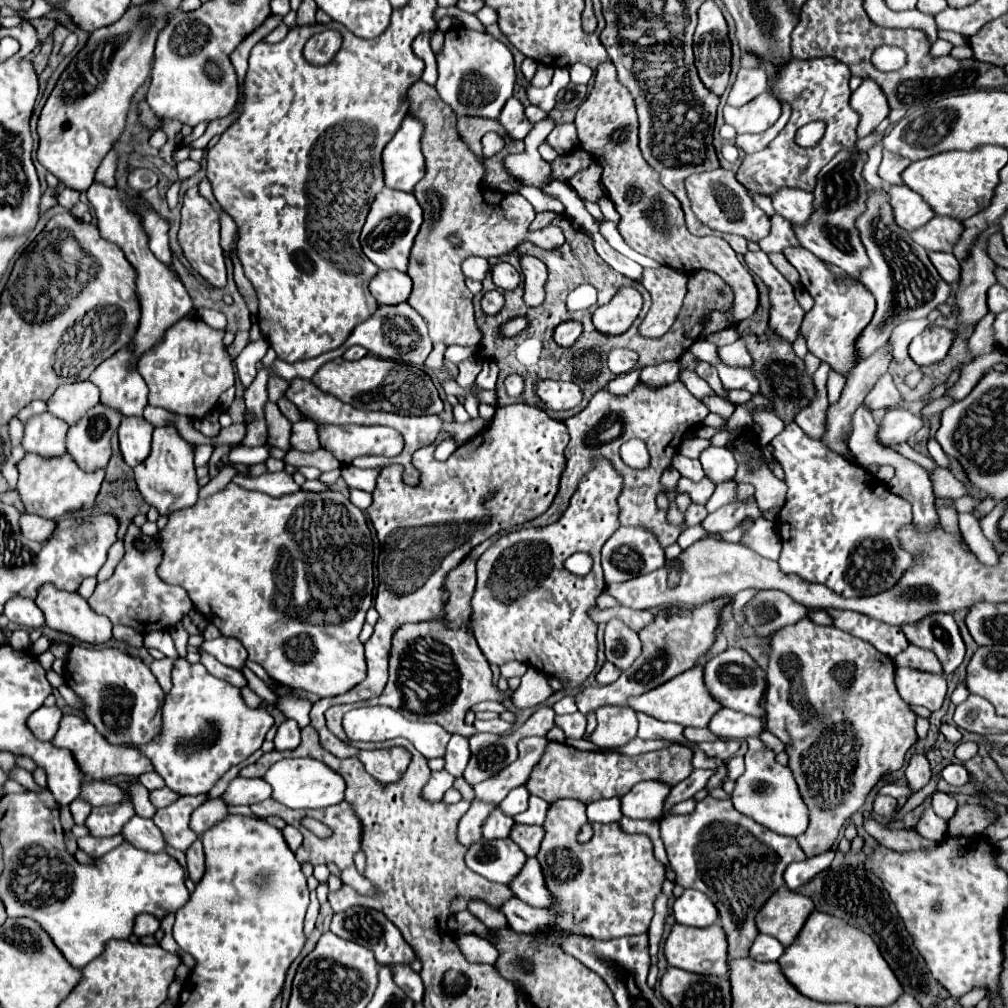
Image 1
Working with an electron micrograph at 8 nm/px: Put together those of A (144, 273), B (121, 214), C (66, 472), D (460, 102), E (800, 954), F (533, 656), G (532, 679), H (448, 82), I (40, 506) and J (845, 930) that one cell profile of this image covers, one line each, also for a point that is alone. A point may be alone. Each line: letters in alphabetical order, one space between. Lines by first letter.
A B
C I
D H
E J
F
G

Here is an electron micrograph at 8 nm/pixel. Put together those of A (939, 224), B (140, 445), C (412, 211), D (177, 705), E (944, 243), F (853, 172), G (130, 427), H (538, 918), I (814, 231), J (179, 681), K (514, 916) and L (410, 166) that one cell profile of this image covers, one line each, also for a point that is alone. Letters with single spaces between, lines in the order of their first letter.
A E
B G
C
D J
F I
H K
L

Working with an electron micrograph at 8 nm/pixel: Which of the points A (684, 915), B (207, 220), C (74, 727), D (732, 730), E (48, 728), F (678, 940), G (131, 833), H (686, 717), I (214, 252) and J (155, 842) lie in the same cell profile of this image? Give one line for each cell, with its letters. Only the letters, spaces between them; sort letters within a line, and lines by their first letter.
A
B I
C
D
E
F
G J
H

